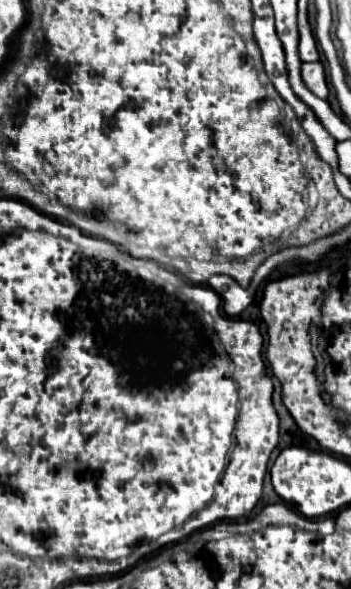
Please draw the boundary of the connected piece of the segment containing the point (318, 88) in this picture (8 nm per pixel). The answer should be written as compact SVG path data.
M321 61L303 63L301 75L303 75L303 79L305 79L305 85L307 85L315 95L319 95L321 99L327 99L327 97L329 97L329 85L327 85L325 67L323 67Z

